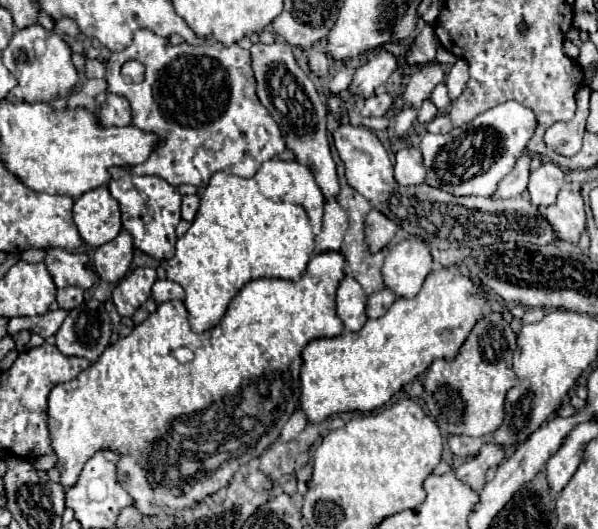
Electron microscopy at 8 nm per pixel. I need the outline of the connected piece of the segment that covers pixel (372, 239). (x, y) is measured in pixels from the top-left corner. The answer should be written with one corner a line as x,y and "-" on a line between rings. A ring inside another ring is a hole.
372,210
366,216
366,246
370,254
380,252
396,234
396,224
392,220
388,220
384,214
380,214
378,210

